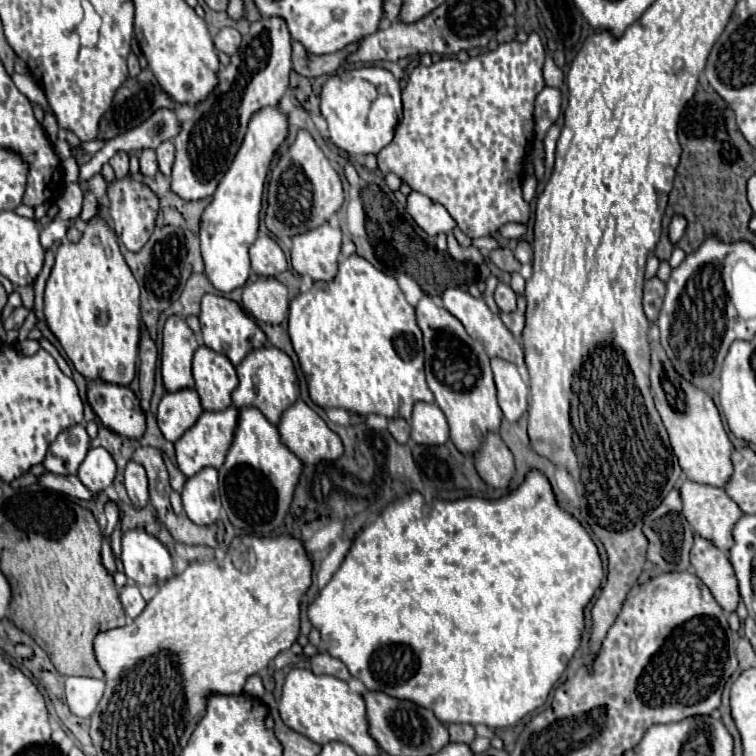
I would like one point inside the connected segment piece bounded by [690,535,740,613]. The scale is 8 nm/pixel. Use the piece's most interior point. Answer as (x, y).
(711, 564)

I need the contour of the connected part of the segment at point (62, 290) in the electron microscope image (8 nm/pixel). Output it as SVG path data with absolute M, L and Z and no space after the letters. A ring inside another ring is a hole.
M102 205L88 221L80 243L58 247L52 273L46 281L44 317L46 325L56 335L80 375L86 379L102 379L114 385L130 385L136 375L136 357L140 345L140 289L124 261L124 255L120 253L114 229L104 219Z

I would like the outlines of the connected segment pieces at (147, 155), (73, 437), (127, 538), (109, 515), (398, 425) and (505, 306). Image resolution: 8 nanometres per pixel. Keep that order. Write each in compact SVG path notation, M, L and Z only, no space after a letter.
M144 149L140 155L140 171L144 175L156 175L158 173L158 161L154 149Z
M74 425L50 445L50 451L46 455L46 463L42 463L50 473L54 475L76 475L78 467L86 459L86 453L90 449L90 437L84 429L84 425Z
M142 527L122 535L122 565L126 577L136 585L154 585L174 575L168 549Z
M108 503L104 513L106 513L106 527L102 529L102 535L104 537L110 537L112 531L114 531L114 527L118 525L118 507L114 503Z
M392 419L388 423L388 431L398 443L406 443L410 439L410 425L404 419Z
M498 283L496 291L494 291L494 299L496 299L496 305L500 307L500 311L504 311L504 313L512 313L516 309L516 293L506 283Z

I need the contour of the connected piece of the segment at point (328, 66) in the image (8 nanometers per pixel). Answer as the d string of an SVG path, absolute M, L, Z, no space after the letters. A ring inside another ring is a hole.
M292 43L292 65L298 75L304 77L320 77L320 75L332 75L342 59L354 51L356 45L348 45L346 49L332 53L332 55L310 55L300 43Z

